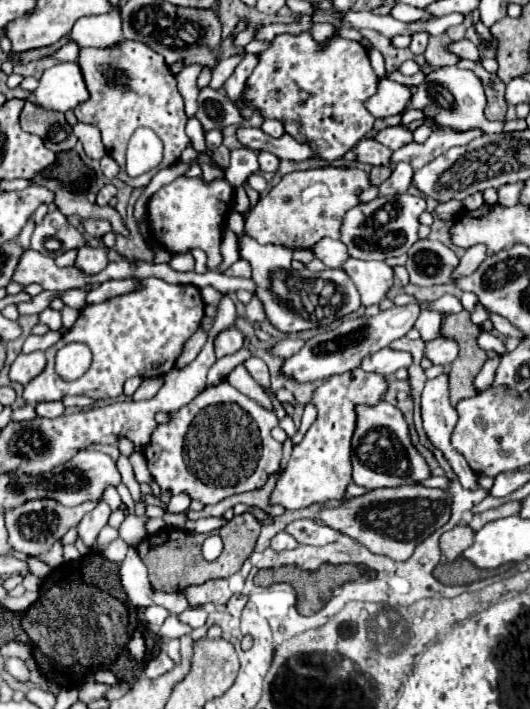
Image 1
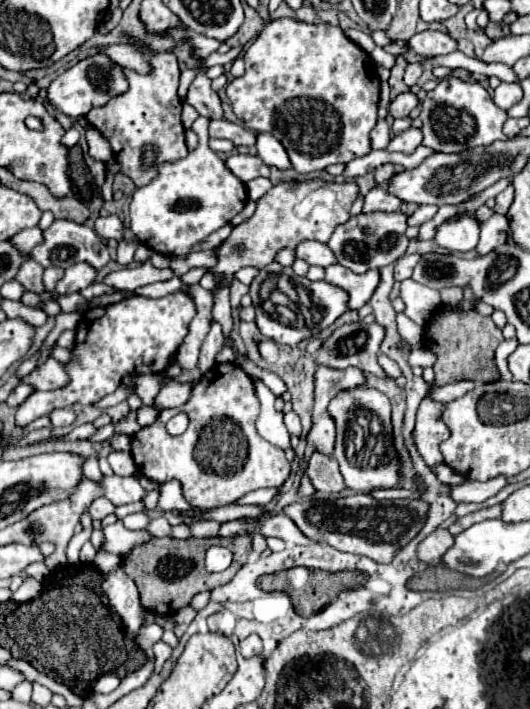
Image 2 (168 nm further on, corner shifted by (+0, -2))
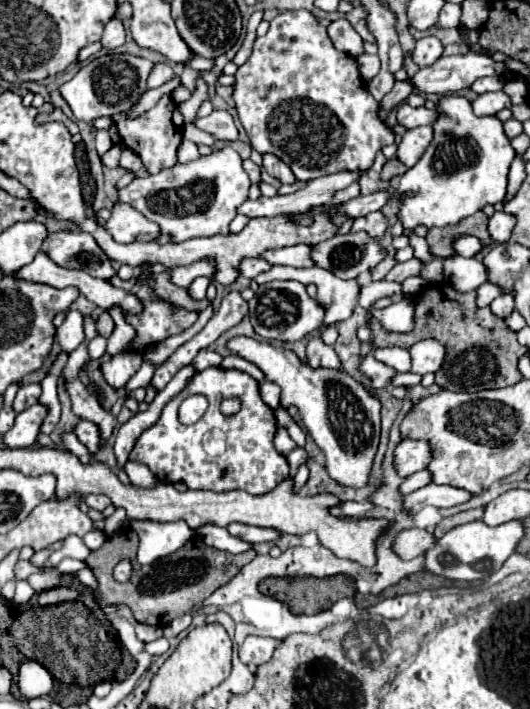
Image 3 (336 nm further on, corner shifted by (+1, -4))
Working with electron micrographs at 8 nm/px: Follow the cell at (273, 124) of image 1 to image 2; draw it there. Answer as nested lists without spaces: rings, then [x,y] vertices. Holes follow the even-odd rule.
[[[257,134],[257,156],[271,168],[279,168],[279,170],[287,170],[291,168],[289,156],[285,152],[285,148],[281,146],[281,142],[277,138],[273,138],[271,134]]]

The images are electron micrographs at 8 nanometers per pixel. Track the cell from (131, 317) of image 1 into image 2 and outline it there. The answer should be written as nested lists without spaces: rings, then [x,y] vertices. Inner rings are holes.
[[[175,292],[157,300],[145,296],[129,296],[117,304],[91,308],[83,314],[77,328],[75,362],[65,364],[71,382],[65,388],[49,392],[33,392],[17,410],[15,424],[25,428],[41,416],[49,416],[55,408],[65,408],[75,402],[97,404],[103,396],[117,390],[123,376],[159,374],[167,370],[173,354],[189,332],[189,322],[195,316],[195,304],[185,292]]]

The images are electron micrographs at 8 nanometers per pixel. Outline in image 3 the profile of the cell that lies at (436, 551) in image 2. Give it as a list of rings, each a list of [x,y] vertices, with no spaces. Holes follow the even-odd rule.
[[[412,528],[412,530],[404,530],[396,536],[394,552],[404,560],[412,560],[416,556],[422,556],[434,544],[436,544],[436,538],[432,534],[428,534],[426,530],[420,530],[420,528]]]

